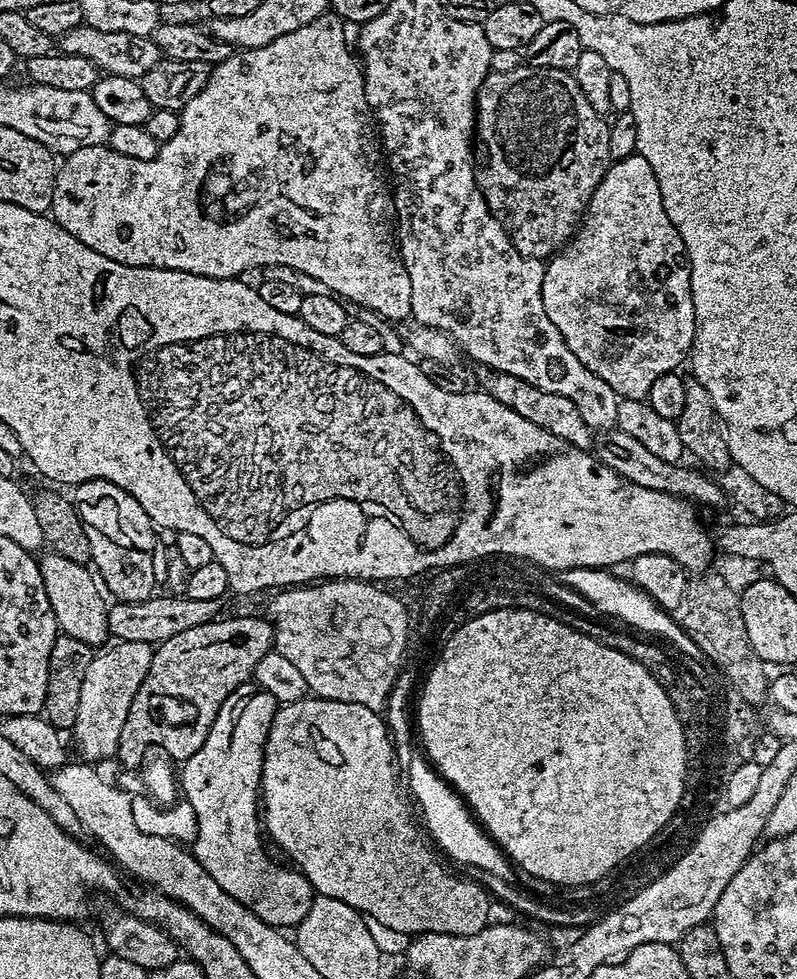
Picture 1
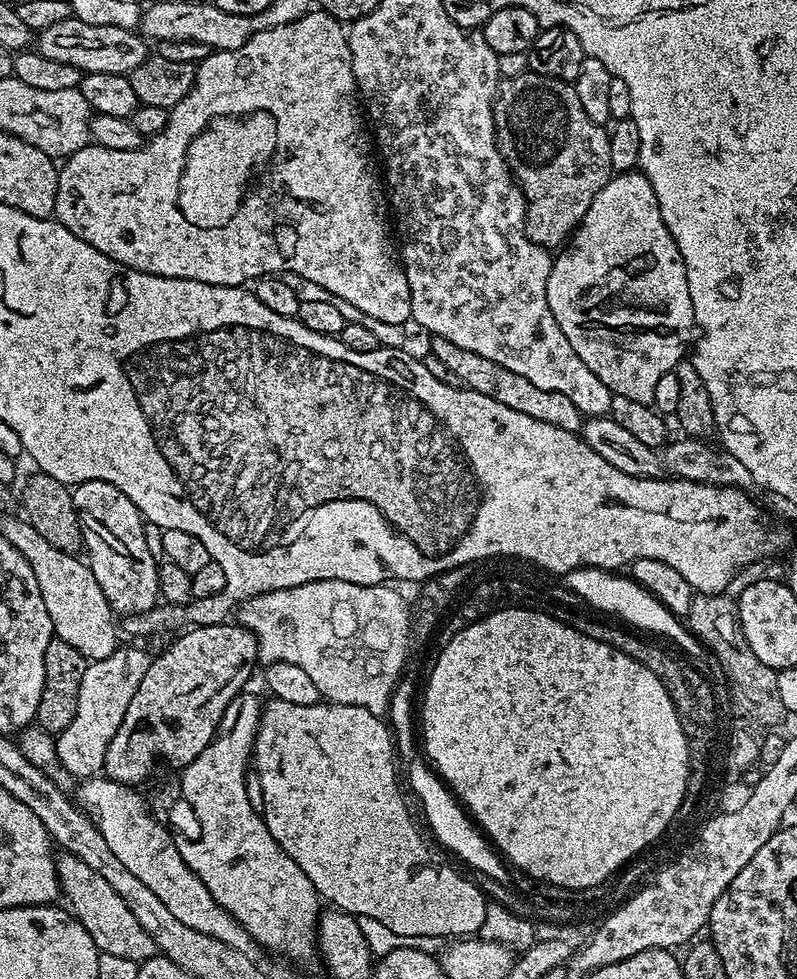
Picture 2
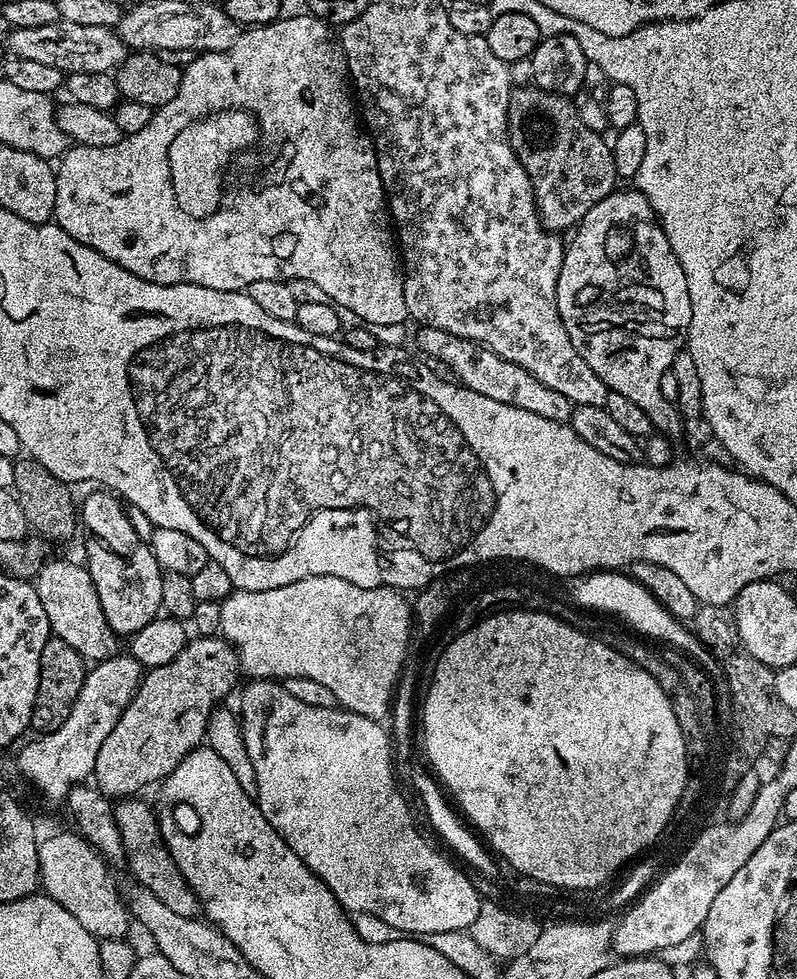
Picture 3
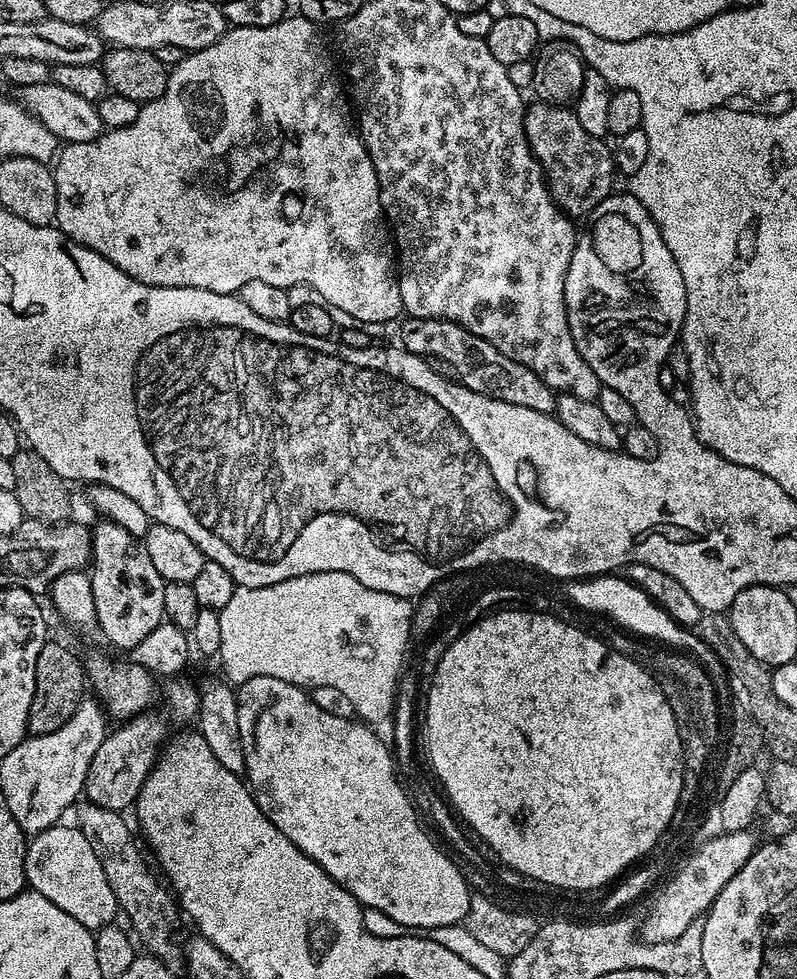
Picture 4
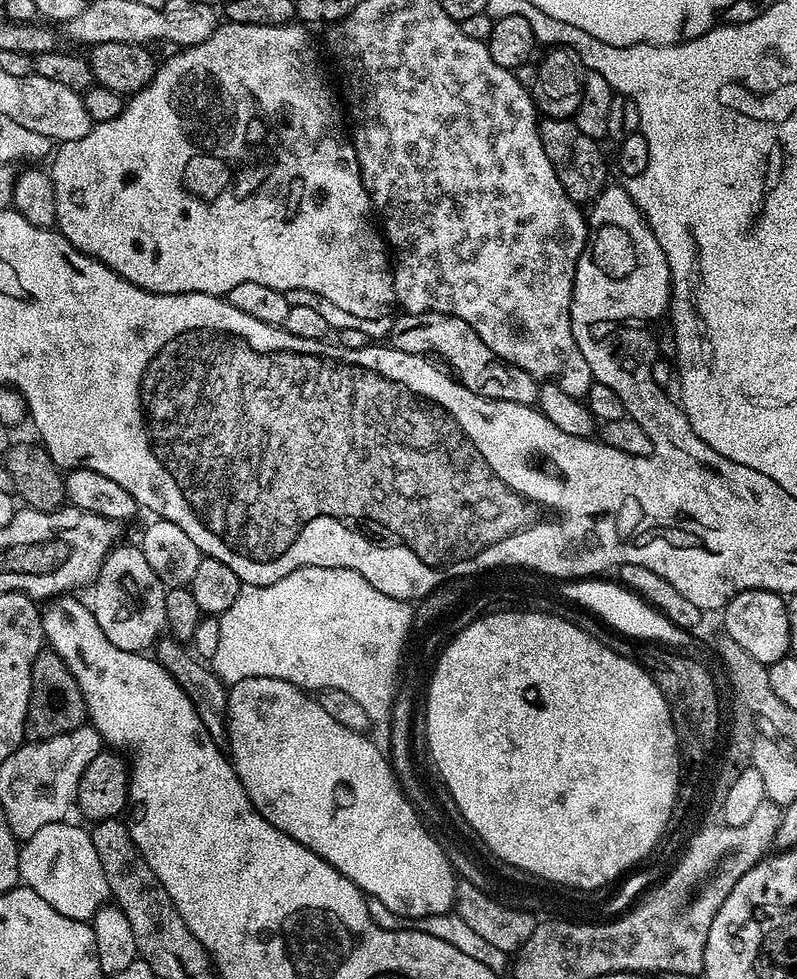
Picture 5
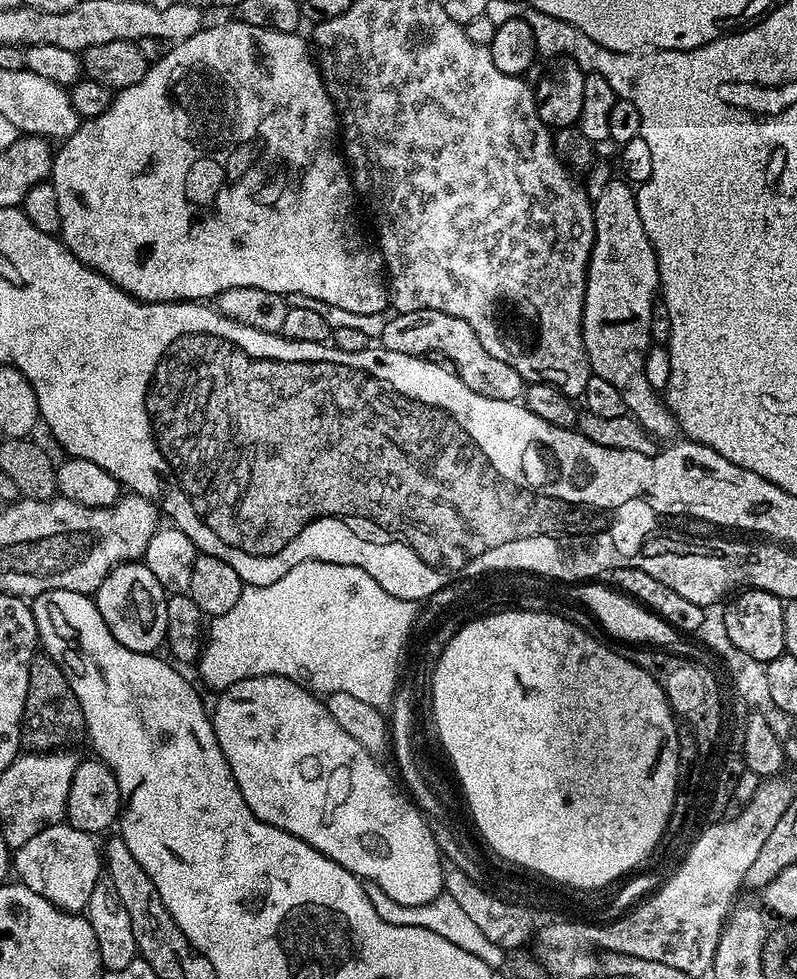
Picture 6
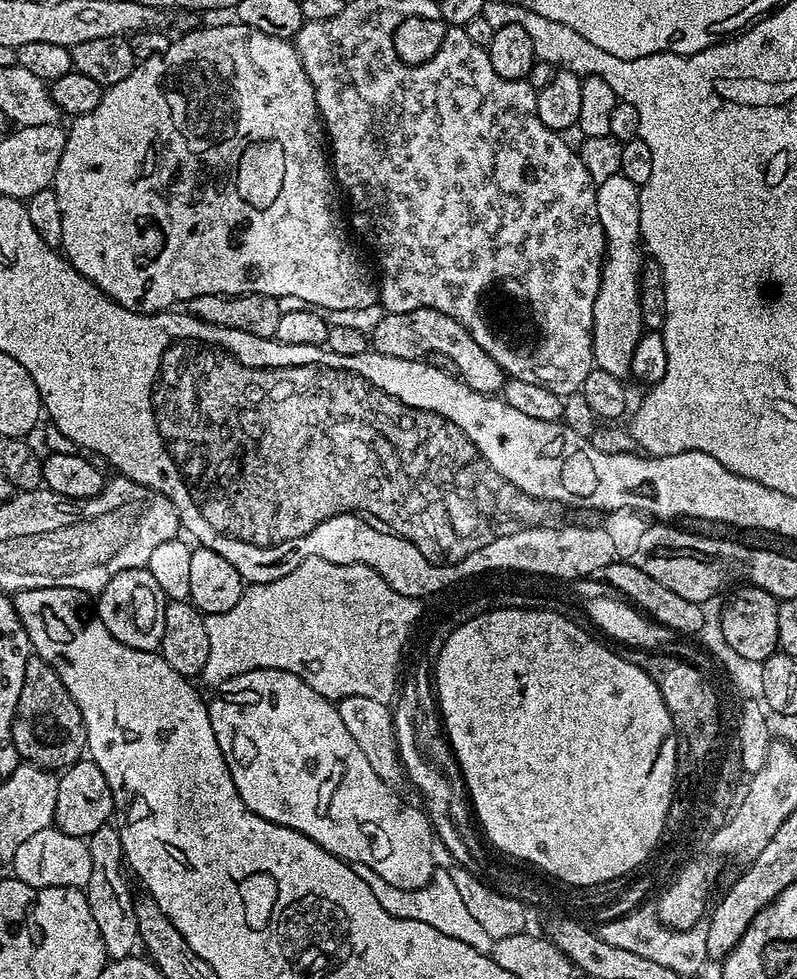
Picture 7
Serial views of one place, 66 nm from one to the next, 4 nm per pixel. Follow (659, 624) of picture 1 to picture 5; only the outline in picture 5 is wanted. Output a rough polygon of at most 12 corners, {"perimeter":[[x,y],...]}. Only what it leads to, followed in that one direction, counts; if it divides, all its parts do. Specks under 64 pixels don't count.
{"perimeter":[[608,578],[564,592],[634,642],[686,648],[691,633]]}

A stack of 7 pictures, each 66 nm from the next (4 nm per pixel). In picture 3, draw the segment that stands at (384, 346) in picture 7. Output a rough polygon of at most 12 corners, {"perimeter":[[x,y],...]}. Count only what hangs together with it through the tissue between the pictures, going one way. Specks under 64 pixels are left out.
{"perimeter":[[424,326],[463,387],[559,424],[574,405],[484,344]]}

